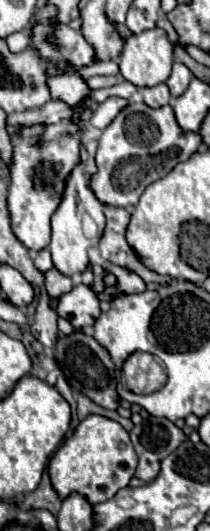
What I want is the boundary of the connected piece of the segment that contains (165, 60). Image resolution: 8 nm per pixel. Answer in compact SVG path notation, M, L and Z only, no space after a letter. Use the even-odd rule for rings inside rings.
M159 28L127 38L119 56L121 76L137 88L163 84L171 74L171 64L173 46Z

